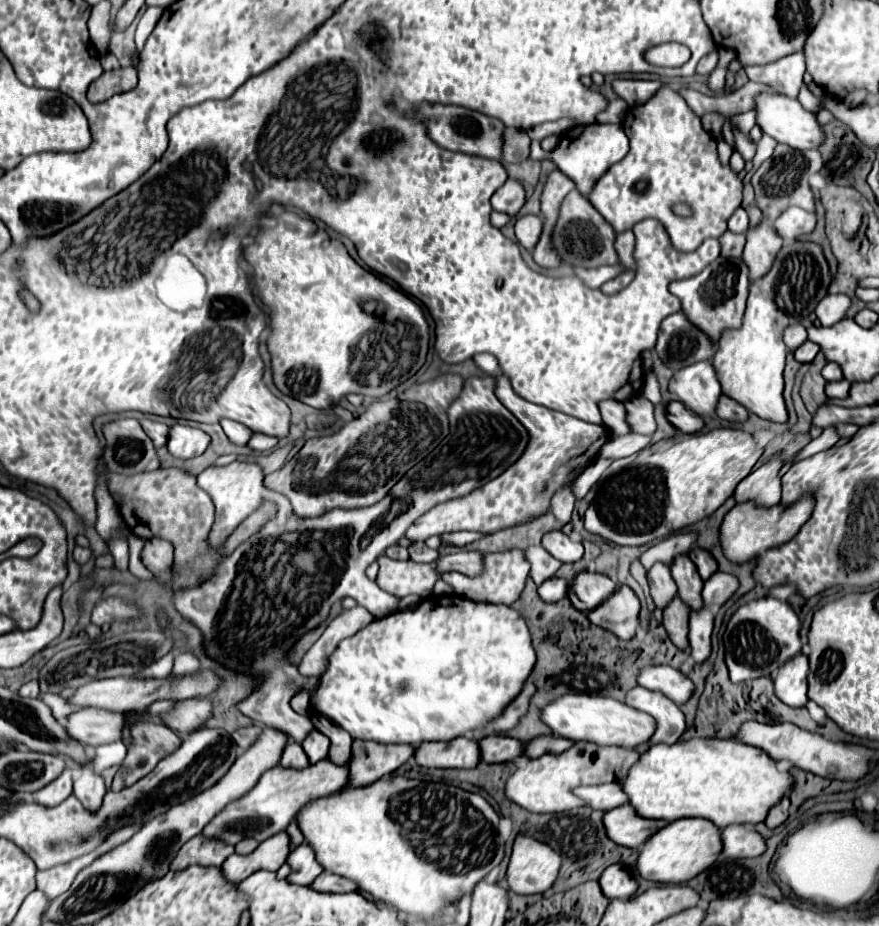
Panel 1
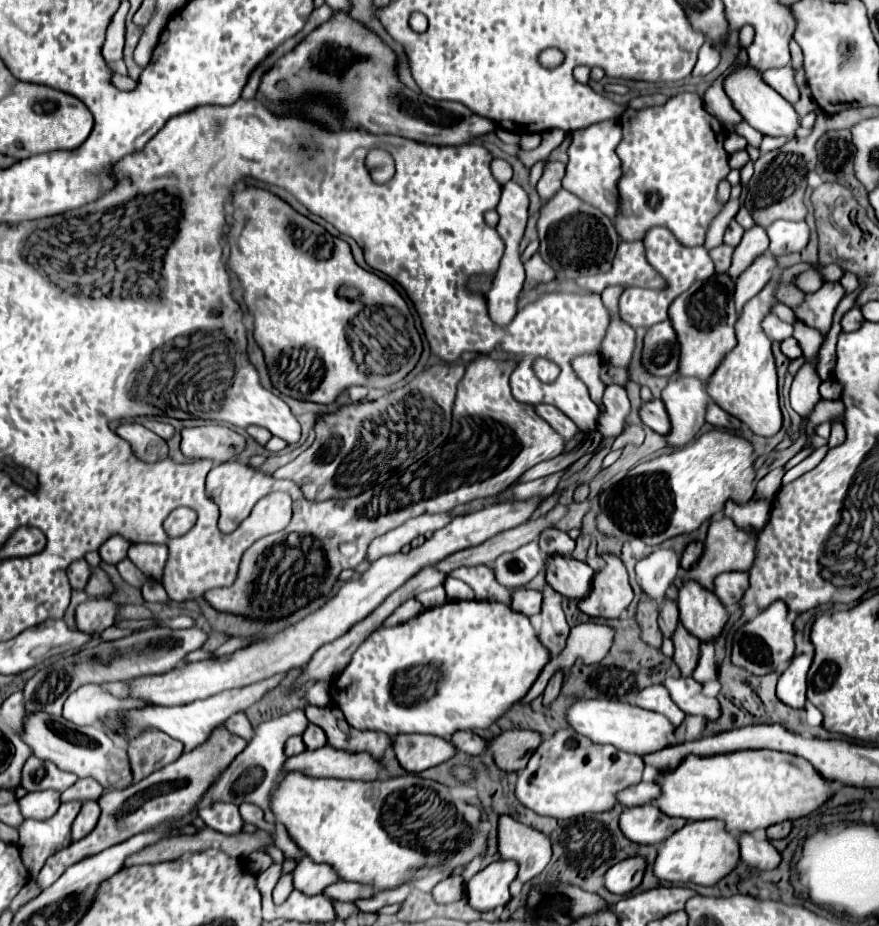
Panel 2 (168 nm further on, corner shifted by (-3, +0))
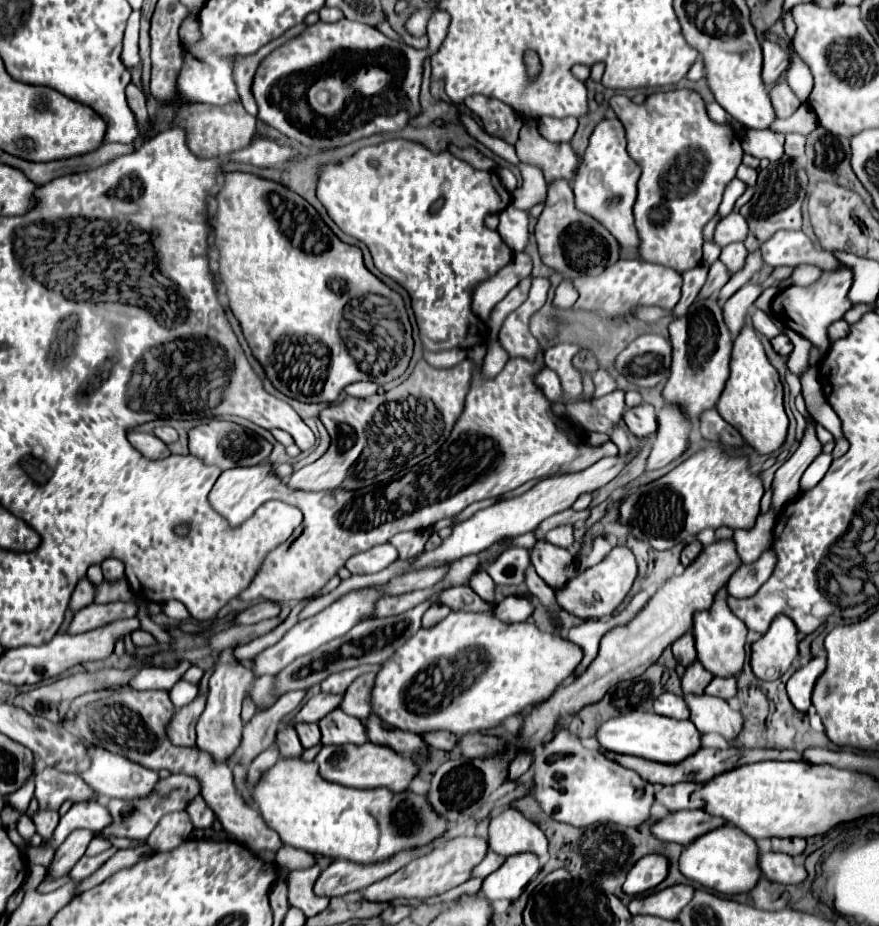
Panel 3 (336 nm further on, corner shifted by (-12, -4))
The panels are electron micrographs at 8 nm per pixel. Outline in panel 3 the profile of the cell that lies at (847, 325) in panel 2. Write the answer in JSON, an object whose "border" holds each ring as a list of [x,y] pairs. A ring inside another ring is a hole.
{"border":[[[845,320],[833,322],[833,324],[829,326],[829,340],[831,340],[831,342],[835,342],[835,340],[847,336],[847,334],[849,334],[849,324],[847,324]]]}

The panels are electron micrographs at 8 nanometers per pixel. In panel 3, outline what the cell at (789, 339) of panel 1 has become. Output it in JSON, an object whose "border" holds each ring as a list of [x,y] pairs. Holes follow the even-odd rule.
{"border":[[[755,310],[755,312],[753,312],[751,322],[753,322],[753,328],[755,328],[757,332],[761,332],[763,336],[767,336],[767,338],[775,338],[777,334],[781,334],[781,330],[773,324],[771,316],[765,314],[765,312],[761,312],[761,310]]]}

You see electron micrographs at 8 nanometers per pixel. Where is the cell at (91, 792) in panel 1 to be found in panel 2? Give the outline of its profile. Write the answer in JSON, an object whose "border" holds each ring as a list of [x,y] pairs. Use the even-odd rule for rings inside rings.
{"border":[[[84,800],[82,802],[82,810],[76,816],[74,824],[72,824],[72,840],[78,842],[80,838],[84,838],[88,832],[92,832],[92,828],[96,826],[100,818],[100,806],[98,800]]]}

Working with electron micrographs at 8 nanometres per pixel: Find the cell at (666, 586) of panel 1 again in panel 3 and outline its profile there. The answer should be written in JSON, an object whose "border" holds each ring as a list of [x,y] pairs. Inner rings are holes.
{"border":[[[687,632],[685,636],[681,636],[681,638],[671,646],[671,650],[673,650],[675,660],[677,660],[681,666],[685,666],[685,668],[689,668],[689,666],[697,660],[697,654],[695,654],[695,642],[693,642],[691,632]]]}

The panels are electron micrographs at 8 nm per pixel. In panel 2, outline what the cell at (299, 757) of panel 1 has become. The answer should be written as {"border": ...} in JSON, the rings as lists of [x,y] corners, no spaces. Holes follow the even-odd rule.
{"border":[[[292,736],[288,742],[286,742],[286,746],[284,746],[284,752],[286,752],[286,756],[290,758],[290,756],[296,756],[296,754],[300,754],[300,752],[304,752],[306,750],[306,746],[304,746],[304,742],[302,742],[302,736]]]}

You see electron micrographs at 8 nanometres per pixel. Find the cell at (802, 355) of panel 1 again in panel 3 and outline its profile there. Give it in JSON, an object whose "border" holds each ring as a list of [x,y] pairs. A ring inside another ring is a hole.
{"border":[[[779,334],[777,338],[773,338],[773,340],[771,340],[771,346],[773,346],[773,350],[775,350],[777,354],[781,354],[781,356],[789,356],[791,350],[793,350],[793,344],[791,344],[791,340],[789,340],[785,334]]]}

